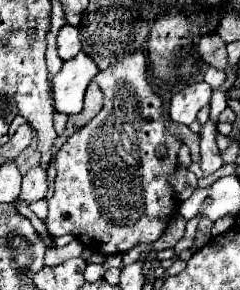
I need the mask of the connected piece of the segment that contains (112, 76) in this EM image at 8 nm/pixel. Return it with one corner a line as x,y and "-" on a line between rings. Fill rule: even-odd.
133,52
95,76
105,94
105,104
103,110
85,128
77,130
57,152
55,194
49,200
47,218
51,236
73,234
91,252
105,256
125,254
139,244
159,240
167,230
167,224
179,214
179,198
167,178
177,170
177,152
183,140
165,128
167,118
163,118
163,100
153,92
149,82
145,84
145,72
147,58
143,52
-
161,144
169,150
165,158
157,158
155,154
155,148

